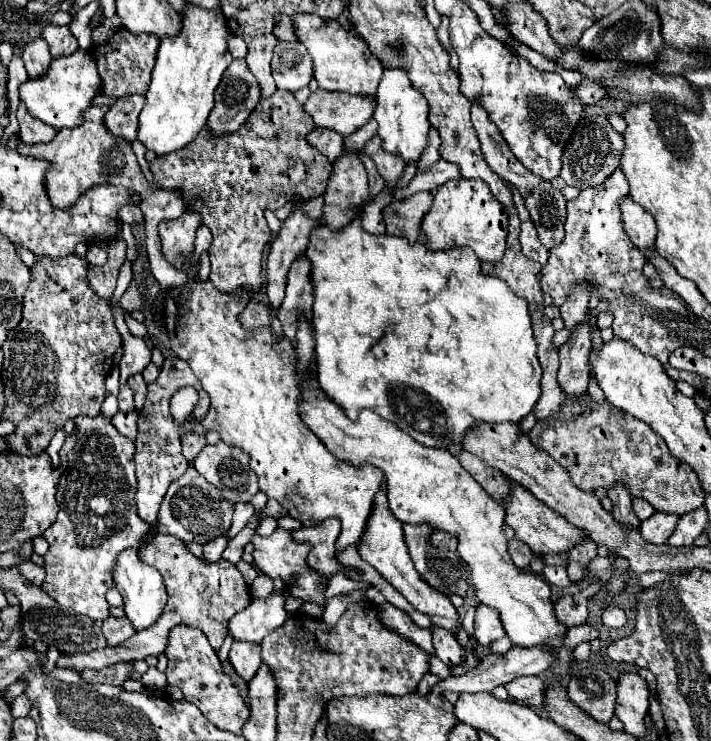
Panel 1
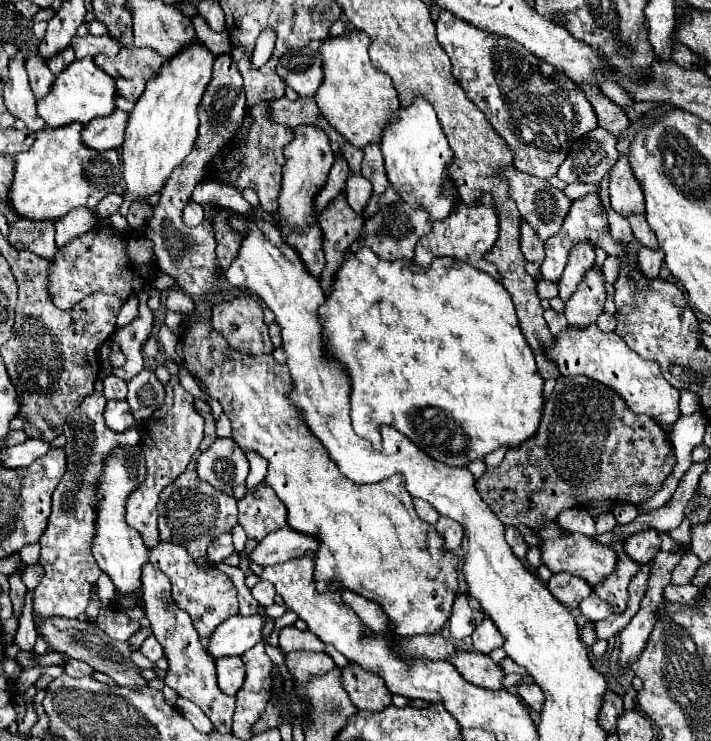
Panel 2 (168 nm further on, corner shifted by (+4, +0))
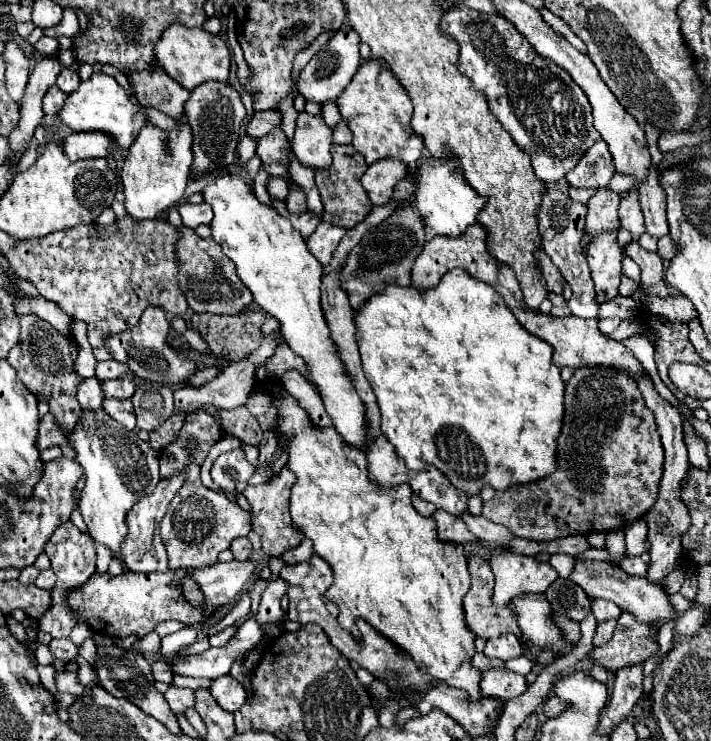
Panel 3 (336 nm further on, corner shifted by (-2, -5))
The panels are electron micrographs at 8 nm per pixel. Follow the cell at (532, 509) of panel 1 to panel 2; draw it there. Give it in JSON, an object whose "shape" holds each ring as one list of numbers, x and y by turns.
{"shape":[[550,521,546,523,540,531,534,531,536,537,542,539,540,543,540,551,542,551,542,561,544,565,554,571,554,573,560,573,560,571,568,571,572,575,578,575,582,579,586,579,592,587,598,585,610,571,614,571,614,565,616,565,616,555,610,547,598,543,596,539,592,537,586,537,582,533,568,533,564,531,556,521]]}

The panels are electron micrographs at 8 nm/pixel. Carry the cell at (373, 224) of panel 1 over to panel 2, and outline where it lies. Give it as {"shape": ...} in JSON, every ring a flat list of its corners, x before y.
{"shape":[[348,175,348,183,346,183,346,199,348,205,356,211,356,213,364,213,364,207,372,195,372,183,368,179,364,179,362,175]]}

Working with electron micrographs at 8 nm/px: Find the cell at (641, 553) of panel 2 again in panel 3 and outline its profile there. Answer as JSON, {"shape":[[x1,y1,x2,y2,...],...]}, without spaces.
{"shape":[[642,554,642,556,626,556,620,562,620,568,628,576,646,576,646,572,648,572,648,554]]}

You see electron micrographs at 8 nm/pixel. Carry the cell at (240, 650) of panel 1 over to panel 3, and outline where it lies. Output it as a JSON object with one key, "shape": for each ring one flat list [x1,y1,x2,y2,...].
{"shape":[[230,674,216,678,210,686,210,694,214,696,216,704,226,712,236,712,246,702,244,686]]}

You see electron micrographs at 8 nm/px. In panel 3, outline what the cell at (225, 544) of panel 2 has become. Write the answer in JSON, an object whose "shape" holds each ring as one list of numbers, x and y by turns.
{"shape":[[236,538,230,550,236,560,248,560,252,556,252,542,248,538]]}

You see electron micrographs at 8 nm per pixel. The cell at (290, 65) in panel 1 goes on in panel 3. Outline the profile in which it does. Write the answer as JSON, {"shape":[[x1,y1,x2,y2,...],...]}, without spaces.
{"shape":[[344,24,322,48,320,52,306,64,306,68,300,72,298,78,298,92,312,102,330,102,336,100,340,96,340,92,350,84,352,76,358,72,362,64,360,58,360,36,348,26]]}

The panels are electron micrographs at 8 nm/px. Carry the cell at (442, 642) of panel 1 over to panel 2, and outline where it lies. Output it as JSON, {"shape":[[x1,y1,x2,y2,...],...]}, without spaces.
{"shape":[[454,651,448,661,466,677,470,683,486,687,486,689,502,689,502,669,492,661,490,655,482,655,476,651]]}

